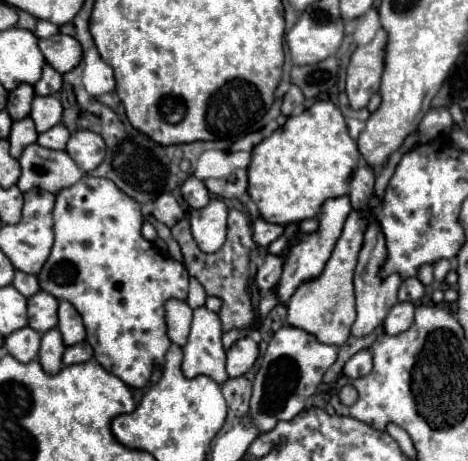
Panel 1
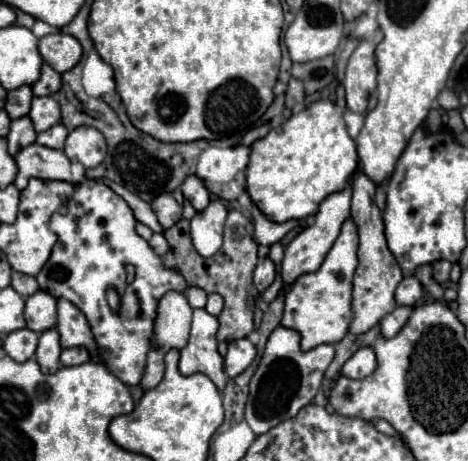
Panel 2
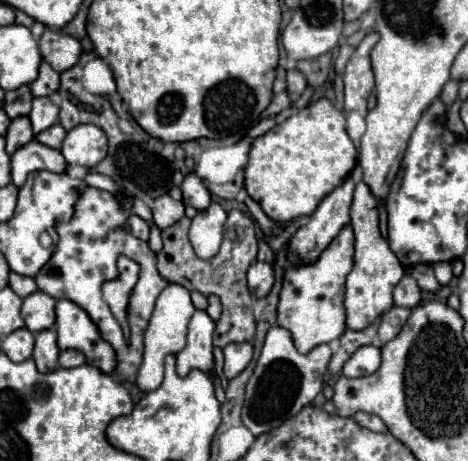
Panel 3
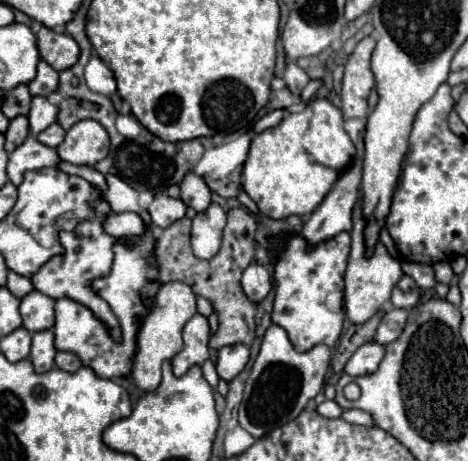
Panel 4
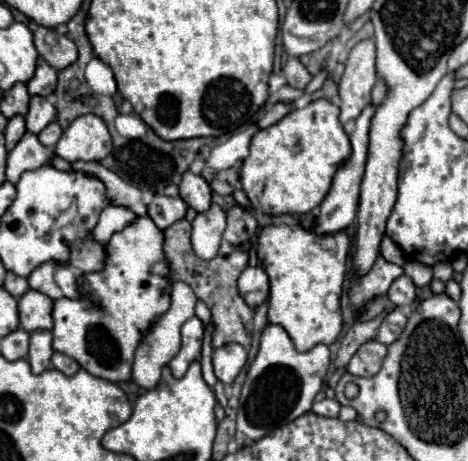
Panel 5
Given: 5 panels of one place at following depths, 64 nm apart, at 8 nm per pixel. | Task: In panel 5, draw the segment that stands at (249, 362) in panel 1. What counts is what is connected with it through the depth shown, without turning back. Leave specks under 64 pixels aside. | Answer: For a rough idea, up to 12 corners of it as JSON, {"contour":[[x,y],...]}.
{"contour":[[240,344],[214,350],[216,378],[230,386],[244,368],[248,352]]}

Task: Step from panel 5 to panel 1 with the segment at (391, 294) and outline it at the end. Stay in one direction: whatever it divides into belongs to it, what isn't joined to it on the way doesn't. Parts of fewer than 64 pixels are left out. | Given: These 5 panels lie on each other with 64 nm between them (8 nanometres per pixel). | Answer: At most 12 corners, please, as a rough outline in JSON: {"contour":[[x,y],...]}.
{"contour":[[418,278],[402,282],[400,302],[416,302],[424,296],[424,284]]}

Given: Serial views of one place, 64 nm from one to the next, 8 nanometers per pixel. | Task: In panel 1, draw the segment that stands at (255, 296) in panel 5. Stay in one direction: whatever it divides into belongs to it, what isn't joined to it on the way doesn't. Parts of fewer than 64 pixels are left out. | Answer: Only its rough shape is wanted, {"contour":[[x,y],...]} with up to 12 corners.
{"contour":[[266,254],[256,284],[262,294],[276,286],[284,256]]}

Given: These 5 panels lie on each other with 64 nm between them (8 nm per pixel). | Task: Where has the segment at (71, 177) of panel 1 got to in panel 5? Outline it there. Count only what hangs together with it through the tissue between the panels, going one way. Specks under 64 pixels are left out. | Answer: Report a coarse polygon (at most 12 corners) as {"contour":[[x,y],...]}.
{"contour":[[26,132],[8,154],[6,178],[50,164],[54,152]]}

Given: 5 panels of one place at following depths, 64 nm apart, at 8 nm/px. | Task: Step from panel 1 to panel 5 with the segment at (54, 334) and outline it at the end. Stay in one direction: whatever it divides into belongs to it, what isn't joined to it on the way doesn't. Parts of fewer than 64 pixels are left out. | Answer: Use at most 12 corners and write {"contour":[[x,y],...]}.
{"contour":[[52,332],[30,334],[28,362],[34,374],[50,368]]}

